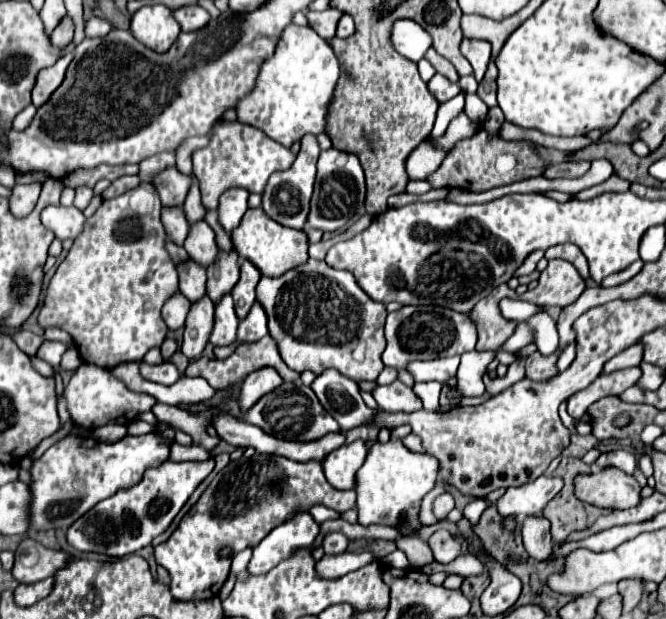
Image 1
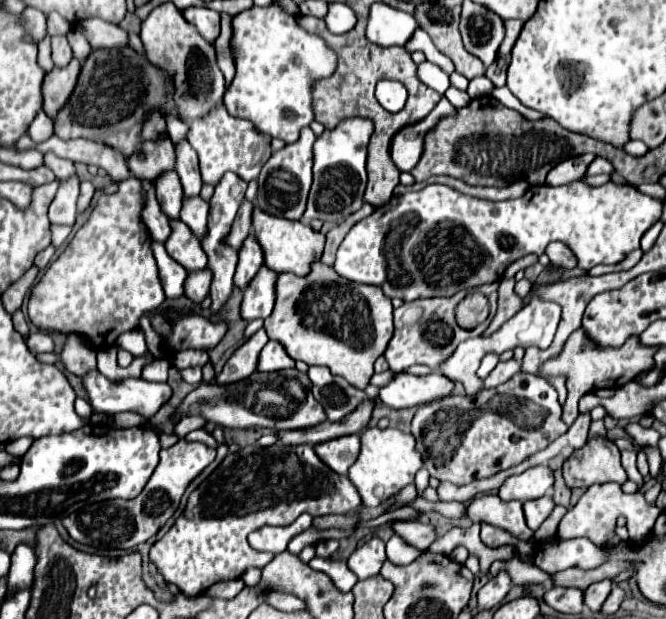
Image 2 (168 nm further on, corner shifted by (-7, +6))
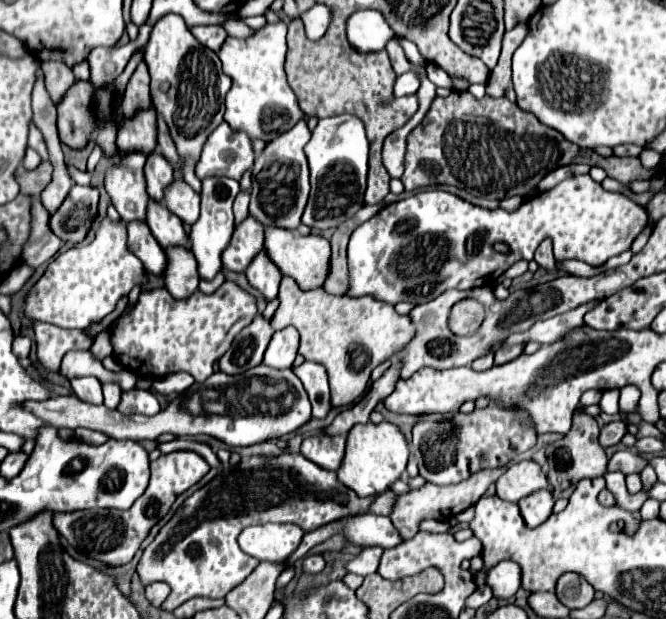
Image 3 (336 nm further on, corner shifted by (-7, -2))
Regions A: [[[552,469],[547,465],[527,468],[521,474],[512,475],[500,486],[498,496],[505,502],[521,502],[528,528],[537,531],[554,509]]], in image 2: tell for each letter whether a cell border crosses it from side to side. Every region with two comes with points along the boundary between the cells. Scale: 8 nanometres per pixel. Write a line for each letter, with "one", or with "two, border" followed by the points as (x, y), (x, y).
A: two, border (550, 493), (526, 499), (521, 503)

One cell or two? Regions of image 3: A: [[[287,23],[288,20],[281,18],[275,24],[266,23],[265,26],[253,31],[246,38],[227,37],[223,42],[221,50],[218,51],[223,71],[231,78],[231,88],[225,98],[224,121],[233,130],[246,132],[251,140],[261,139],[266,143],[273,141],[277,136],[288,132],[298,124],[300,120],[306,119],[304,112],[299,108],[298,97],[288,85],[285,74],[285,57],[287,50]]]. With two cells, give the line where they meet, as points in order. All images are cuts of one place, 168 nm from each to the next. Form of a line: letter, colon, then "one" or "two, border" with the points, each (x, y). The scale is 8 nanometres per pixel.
A: one

